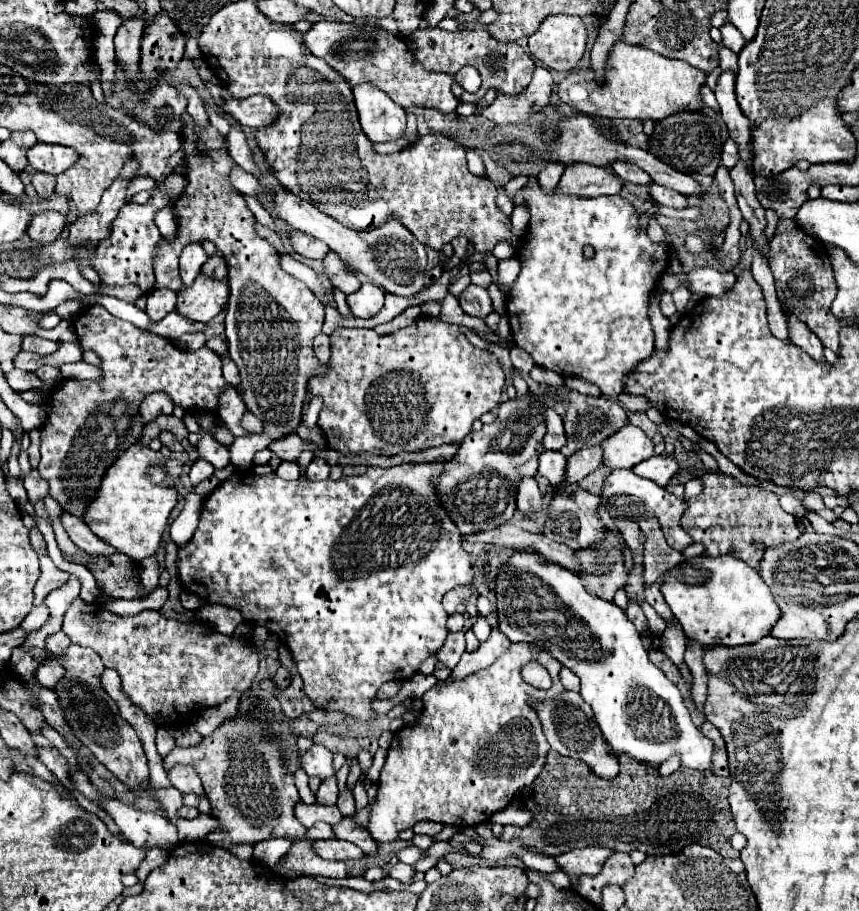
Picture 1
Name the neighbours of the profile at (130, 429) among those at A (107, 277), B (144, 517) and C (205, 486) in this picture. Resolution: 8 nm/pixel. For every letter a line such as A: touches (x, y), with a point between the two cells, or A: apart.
A: apart
B: touches (103, 476)
C: apart

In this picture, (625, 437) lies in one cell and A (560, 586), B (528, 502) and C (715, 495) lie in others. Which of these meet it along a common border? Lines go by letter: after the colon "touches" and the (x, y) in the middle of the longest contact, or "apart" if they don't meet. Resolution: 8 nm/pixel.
A: apart
B: apart
C: apart

